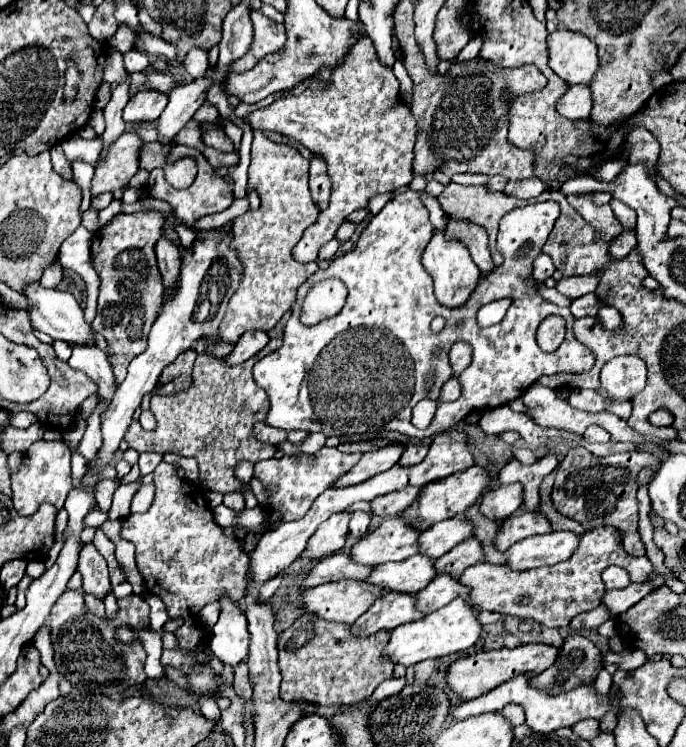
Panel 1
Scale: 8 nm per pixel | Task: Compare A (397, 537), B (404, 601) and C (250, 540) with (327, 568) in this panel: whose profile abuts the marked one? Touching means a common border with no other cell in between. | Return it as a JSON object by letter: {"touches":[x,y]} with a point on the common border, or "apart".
{"A":{"touches":[357,563]},"B":"apart","C":"apart"}

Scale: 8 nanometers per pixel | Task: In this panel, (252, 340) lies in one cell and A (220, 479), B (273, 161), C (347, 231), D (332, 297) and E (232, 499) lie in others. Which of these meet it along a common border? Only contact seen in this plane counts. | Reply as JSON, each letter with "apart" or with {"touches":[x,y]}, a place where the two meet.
{"A":{"touches":[246,359]},"B":{"touches":[251,330]},"C":"apart","D":"apart","E":"apart"}

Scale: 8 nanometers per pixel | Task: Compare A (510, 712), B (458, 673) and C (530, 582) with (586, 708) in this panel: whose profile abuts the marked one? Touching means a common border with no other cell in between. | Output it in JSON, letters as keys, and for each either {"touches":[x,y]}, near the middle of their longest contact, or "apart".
{"A":{"touches":[517,705]},"B":{"touches":[497,686]},"C":"apart"}

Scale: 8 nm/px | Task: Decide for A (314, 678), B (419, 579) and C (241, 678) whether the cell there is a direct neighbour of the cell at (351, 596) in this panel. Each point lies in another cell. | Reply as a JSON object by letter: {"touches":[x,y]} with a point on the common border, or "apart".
{"A":{"touches":[327,620]},"B":{"touches":[375,585]},"C":"apart"}

